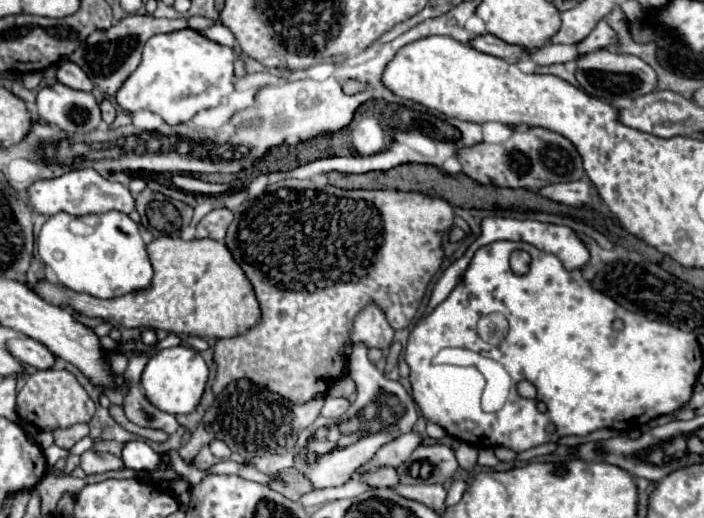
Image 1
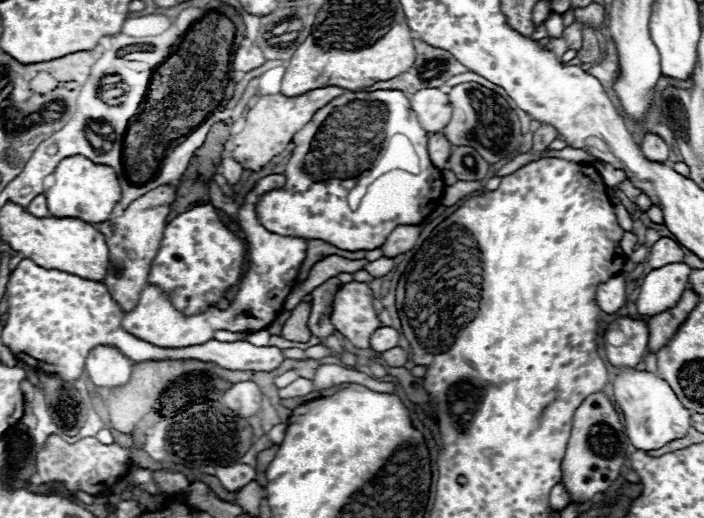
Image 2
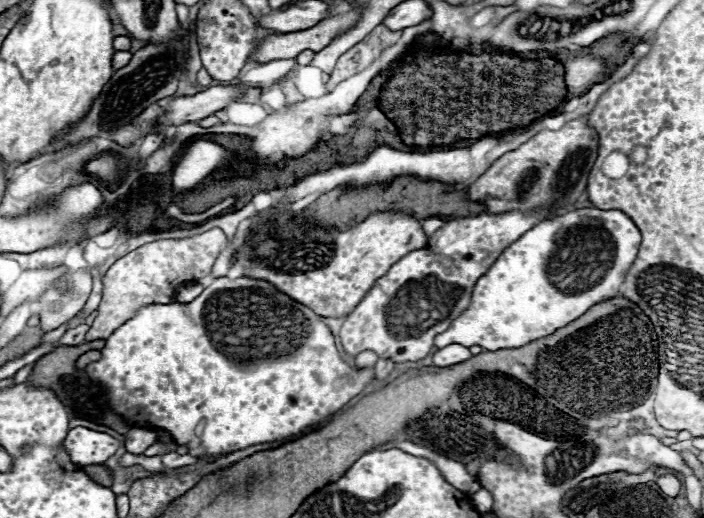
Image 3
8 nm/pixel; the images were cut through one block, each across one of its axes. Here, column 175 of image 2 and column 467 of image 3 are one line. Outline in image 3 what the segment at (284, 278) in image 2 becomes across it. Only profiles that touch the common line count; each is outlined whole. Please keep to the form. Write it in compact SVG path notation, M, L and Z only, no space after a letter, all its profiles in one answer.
M582 208L552 220L544 220L524 232L500 254L490 270L476 282L470 306L456 320L452 320L446 332L436 336L434 346L444 348L448 344L464 344L466 348L482 346L484 350L496 352L506 348L520 348L532 340L550 336L558 328L564 328L582 316L590 306L618 296L626 270L636 258L638 246L640 232L636 224L620 210Z

